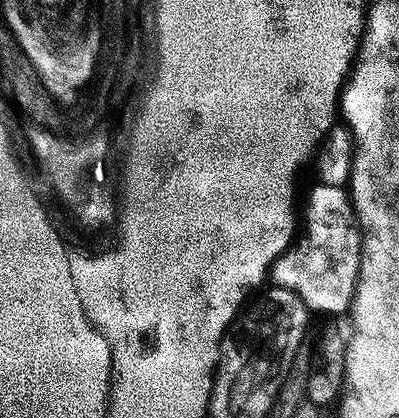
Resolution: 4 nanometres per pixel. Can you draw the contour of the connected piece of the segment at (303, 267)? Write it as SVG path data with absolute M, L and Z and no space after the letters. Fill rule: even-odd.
M319 182L313 185L304 212L302 204L302 223L288 249L273 260L270 280L275 287L298 294L309 313L325 312L323 315L331 318L345 315L351 309L360 277L362 232L344 188Z

